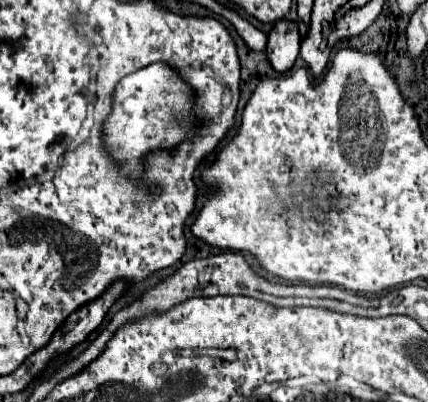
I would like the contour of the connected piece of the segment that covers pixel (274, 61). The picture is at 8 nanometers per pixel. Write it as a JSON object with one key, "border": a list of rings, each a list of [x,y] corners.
{"border":[[[279,21],[271,29],[265,53],[277,73],[285,73],[293,67],[293,63],[299,55],[299,43],[301,43],[301,35],[299,35],[297,23]]]}

